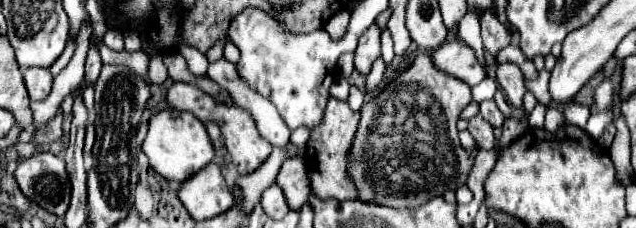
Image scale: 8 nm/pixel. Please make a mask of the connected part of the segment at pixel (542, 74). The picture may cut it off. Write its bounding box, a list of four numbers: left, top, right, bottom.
[525,68,551,106]

